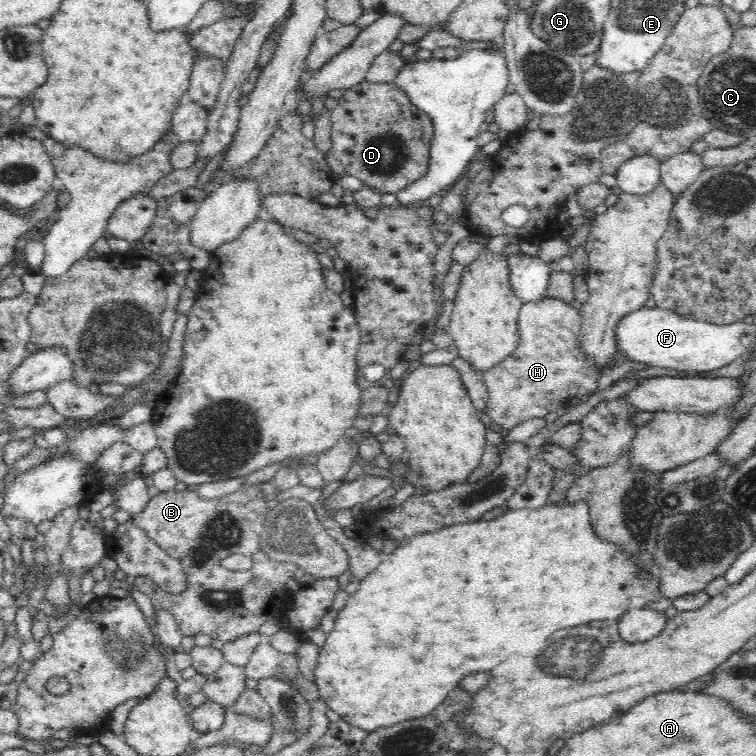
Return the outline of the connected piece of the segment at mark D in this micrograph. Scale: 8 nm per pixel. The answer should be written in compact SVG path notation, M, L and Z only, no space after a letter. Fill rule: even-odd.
M363 81L347 89L337 100L336 106L329 110L329 122L332 123L332 154L340 160L347 174L359 178L366 185L397 194L426 174L431 140L434 136L432 121L424 111L410 102L405 92L394 81L392 83Z

